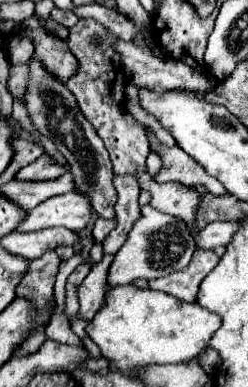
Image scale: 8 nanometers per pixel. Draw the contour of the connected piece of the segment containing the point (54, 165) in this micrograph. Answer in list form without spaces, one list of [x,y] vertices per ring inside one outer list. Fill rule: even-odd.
[[[43,154],[41,158],[37,158],[33,164],[27,164],[25,168],[19,170],[17,178],[19,180],[51,180],[51,178],[59,178],[65,172],[69,172],[69,166],[59,164],[53,156]]]

